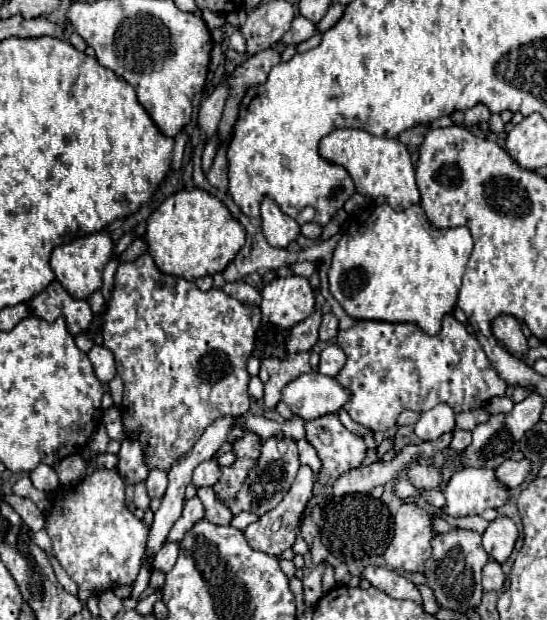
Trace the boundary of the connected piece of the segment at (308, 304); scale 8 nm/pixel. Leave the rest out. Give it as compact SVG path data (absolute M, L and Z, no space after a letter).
M303 276L275 278L261 290L261 296L263 316L279 328L293 328L315 310L311 284Z

